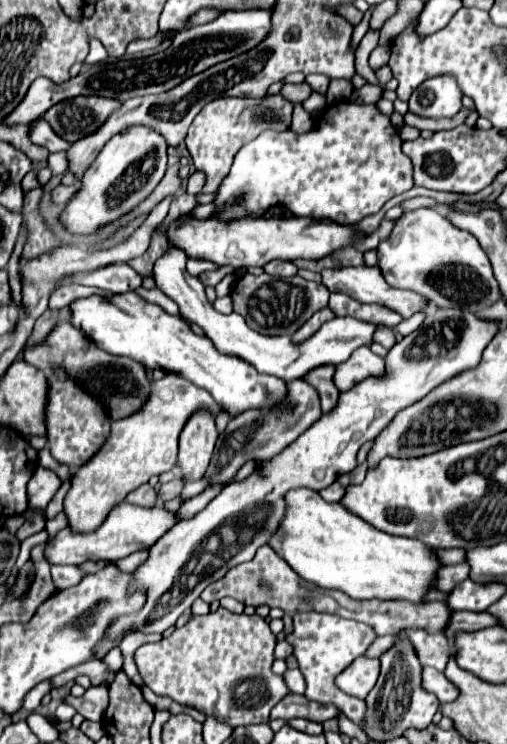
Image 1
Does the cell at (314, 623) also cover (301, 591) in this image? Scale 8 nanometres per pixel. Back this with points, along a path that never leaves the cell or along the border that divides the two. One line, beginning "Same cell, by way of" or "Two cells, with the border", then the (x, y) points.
Two cells, with the border (292, 619), (293, 615), (297, 613), (314, 611), (331, 614), (368, 625), (373, 628), (377, 636)

